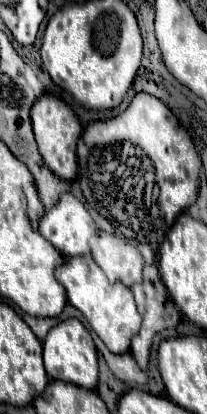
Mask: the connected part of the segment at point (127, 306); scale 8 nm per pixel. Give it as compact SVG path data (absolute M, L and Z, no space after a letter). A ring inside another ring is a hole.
M66 258L60 268L56 268L56 278L66 288L68 302L78 308L92 330L100 336L100 340L106 344L106 348L112 354L124 354L130 350L130 338L140 330L142 317L130 288L116 282L112 284L106 274L92 262L92 258Z

